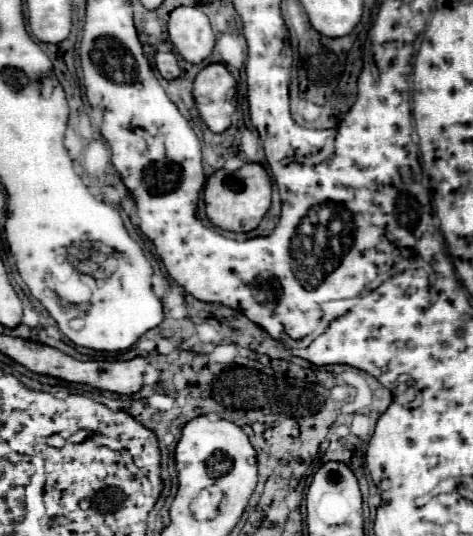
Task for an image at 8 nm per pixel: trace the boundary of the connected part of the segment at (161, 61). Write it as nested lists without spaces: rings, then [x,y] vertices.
[[[159,52],[155,56],[155,66],[157,66],[159,74],[163,78],[167,78],[167,80],[173,80],[173,78],[177,78],[181,74],[179,64],[177,64],[177,58],[175,58],[173,52]]]

